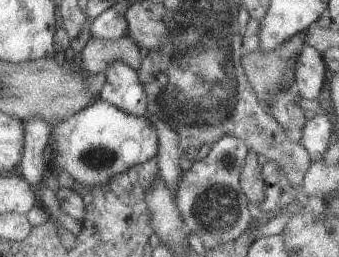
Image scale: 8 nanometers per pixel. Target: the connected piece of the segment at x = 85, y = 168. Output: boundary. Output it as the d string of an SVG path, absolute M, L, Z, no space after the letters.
M103 99L51 127L56 143L54 165L66 170L80 183L96 187L114 176L158 157L157 129L146 116L137 116Z

